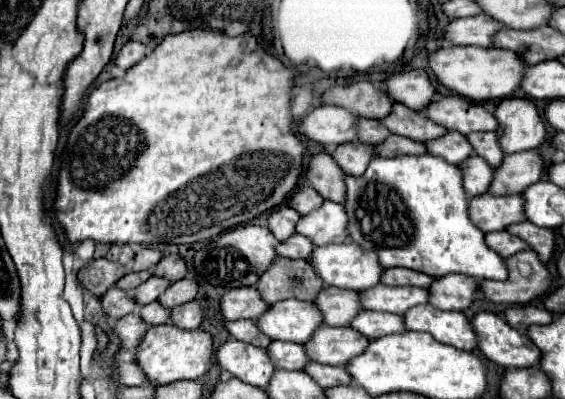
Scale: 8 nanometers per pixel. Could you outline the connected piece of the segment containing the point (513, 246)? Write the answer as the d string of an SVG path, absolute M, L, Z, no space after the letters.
M502 230L502 232L490 232L490 234L484 236L484 240L486 240L486 246L490 250L494 250L496 254L500 254L502 258L508 258L508 256L512 256L512 254L516 254L516 252L520 252L520 250L526 248L524 242L520 242L520 238L508 234L506 230Z

